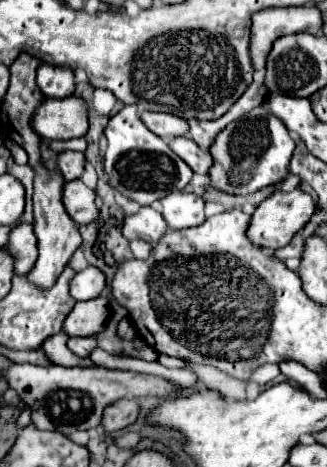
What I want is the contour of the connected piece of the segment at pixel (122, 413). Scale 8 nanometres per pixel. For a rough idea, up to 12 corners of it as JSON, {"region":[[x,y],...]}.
{"region":[[122,398],[104,408],[100,426],[112,434],[138,420],[138,402]]}

